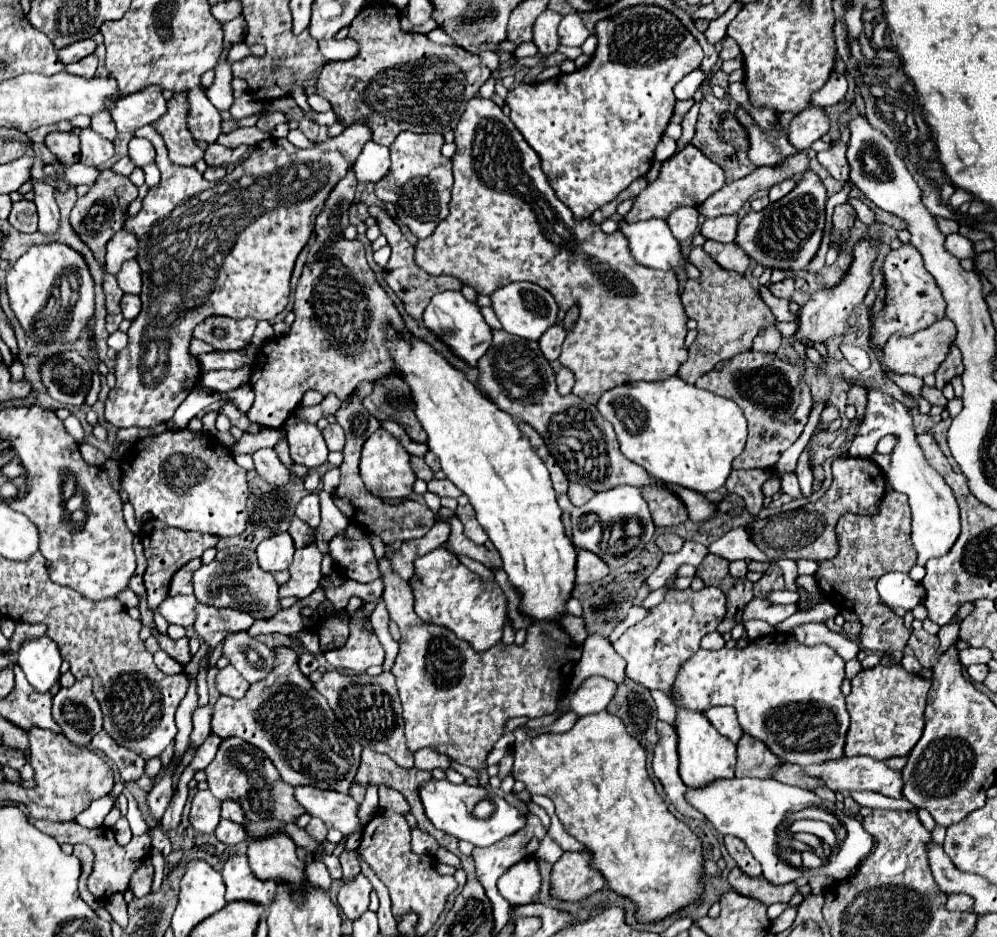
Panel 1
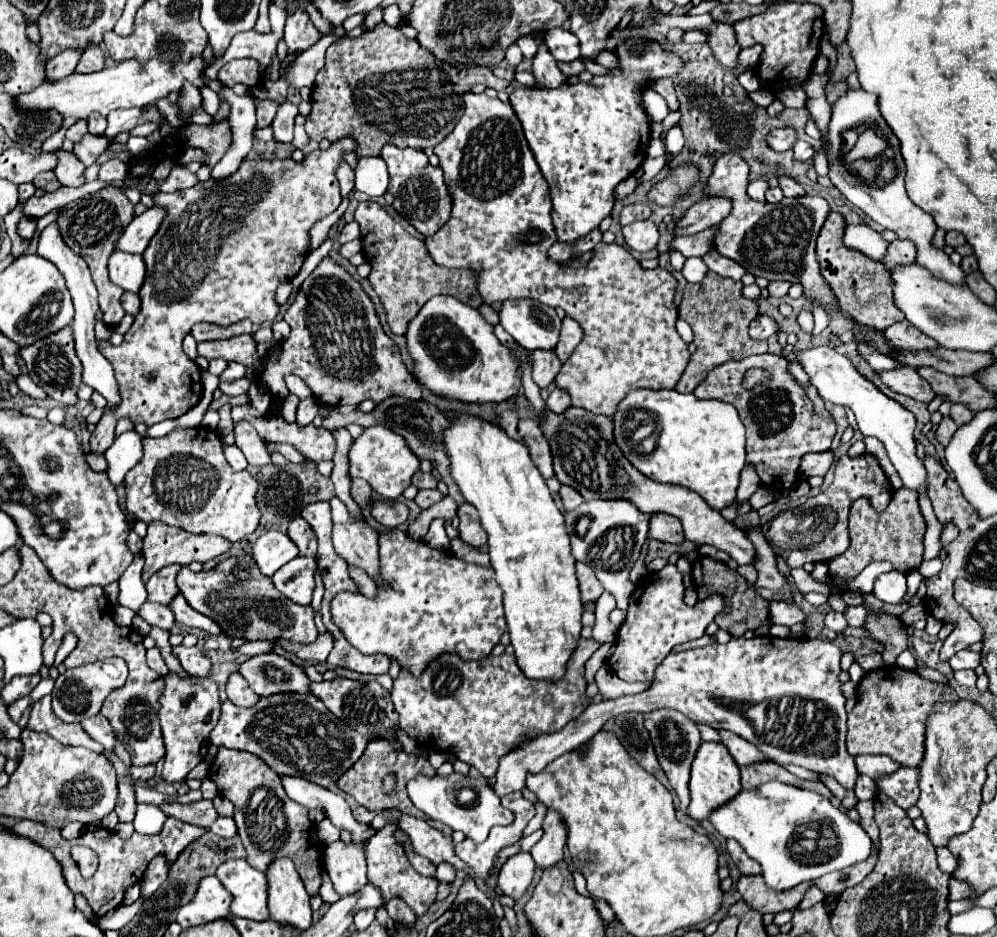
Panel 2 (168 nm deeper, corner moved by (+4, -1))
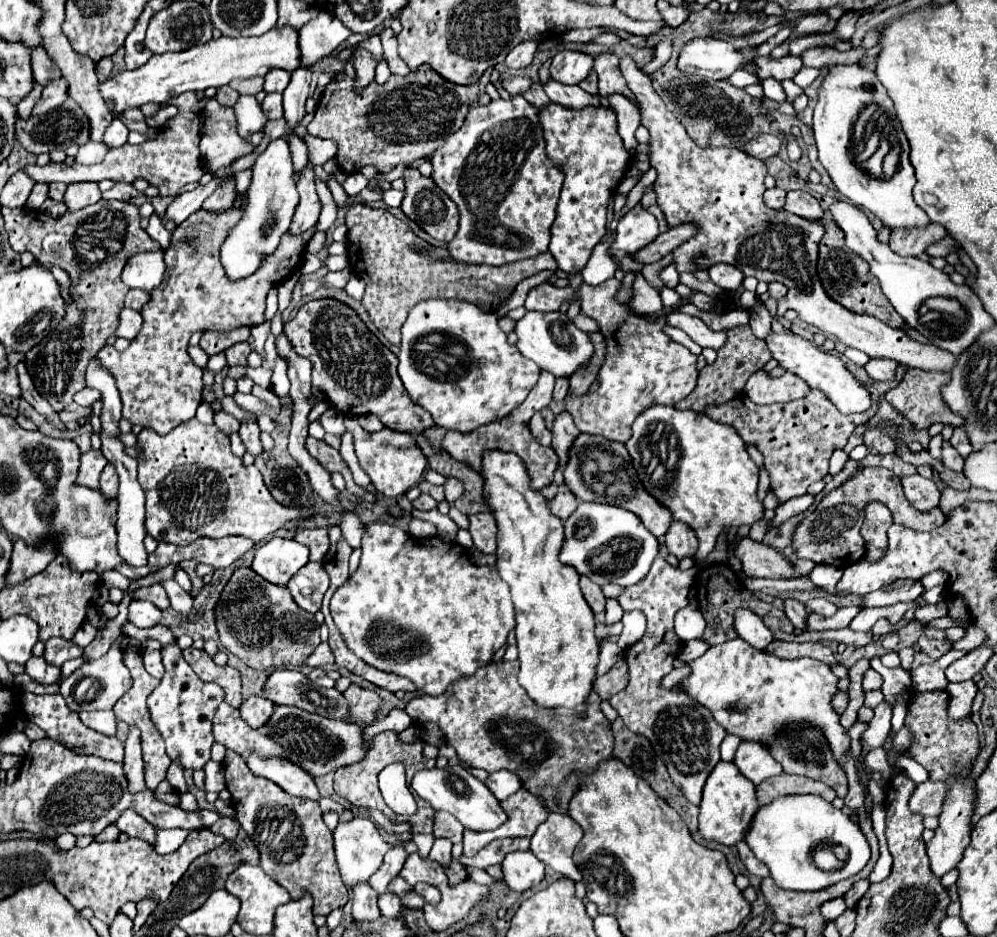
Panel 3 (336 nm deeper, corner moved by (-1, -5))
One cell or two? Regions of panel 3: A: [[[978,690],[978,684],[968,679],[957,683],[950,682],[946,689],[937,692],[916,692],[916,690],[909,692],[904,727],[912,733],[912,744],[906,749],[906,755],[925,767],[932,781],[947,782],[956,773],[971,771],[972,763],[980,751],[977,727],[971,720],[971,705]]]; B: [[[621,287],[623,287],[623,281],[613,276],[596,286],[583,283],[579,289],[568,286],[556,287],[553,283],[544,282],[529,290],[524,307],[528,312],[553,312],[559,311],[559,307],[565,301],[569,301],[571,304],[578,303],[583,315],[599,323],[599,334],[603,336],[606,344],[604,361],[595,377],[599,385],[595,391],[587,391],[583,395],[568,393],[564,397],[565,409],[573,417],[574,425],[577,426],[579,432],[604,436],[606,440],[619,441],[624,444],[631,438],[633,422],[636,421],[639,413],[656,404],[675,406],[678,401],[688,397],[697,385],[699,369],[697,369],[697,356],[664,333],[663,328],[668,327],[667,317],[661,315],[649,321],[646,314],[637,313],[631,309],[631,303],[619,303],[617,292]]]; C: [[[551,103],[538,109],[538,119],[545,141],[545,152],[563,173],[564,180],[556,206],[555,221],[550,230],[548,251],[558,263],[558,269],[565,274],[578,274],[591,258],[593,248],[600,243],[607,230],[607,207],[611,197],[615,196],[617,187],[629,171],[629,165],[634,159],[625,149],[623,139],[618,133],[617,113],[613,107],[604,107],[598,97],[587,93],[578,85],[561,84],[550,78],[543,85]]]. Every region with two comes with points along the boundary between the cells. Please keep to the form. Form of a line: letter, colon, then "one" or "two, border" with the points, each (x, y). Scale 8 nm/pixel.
A: two, border (944, 690), (947, 695), (947, 709), (951, 719), (957, 720), (970, 715)
B: one
C: two, border (551, 102), (576, 109), (588, 105), (597, 106), (599, 103)

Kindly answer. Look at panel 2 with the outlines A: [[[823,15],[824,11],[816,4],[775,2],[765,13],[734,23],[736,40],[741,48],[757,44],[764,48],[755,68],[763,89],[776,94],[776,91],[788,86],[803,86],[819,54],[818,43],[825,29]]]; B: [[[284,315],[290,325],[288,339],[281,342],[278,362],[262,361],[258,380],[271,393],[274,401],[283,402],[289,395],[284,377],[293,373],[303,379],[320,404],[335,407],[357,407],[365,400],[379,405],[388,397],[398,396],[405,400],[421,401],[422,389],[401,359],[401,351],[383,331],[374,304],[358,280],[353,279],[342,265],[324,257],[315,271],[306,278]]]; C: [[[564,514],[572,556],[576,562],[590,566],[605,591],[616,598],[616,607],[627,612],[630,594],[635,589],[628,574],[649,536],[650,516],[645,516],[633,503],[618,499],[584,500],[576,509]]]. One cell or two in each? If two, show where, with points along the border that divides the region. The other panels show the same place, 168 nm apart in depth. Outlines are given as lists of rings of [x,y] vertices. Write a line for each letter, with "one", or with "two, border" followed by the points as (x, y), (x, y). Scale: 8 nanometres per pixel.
A: one
B: one
C: one

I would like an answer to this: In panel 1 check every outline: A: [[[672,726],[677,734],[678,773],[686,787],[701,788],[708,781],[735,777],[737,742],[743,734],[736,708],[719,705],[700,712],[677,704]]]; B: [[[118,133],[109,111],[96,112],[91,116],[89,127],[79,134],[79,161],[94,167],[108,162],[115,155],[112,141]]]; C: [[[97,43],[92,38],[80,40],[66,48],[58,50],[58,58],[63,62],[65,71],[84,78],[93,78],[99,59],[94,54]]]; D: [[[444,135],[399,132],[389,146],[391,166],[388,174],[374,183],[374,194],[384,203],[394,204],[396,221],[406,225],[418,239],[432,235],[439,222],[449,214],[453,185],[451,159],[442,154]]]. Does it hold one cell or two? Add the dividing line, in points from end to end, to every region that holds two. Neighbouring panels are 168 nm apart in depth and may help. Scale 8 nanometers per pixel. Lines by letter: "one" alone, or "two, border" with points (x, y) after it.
A: two, border (705, 712), (704, 715), (710, 723), (722, 735), (725, 735), (736, 744)
B: two, border (88, 127), (100, 134), (111, 141)
C: two, border (92, 53), (77, 60), (63, 64)
D: one

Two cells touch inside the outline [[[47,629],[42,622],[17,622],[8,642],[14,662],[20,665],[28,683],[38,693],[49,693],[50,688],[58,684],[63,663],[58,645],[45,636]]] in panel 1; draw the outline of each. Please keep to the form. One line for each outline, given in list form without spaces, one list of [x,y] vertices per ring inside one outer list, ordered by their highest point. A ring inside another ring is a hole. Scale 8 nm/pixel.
[[[17,622],[15,623],[15,631],[13,632],[13,636],[9,639],[9,648],[13,652],[13,655],[16,656],[17,651],[23,644],[23,642],[27,640],[33,640],[37,638],[41,638],[44,636],[47,630],[46,624],[42,624],[42,622],[38,622],[38,624],[26,623],[26,622]]]
[[[48,636],[23,642],[14,656],[14,662],[20,665],[28,683],[38,693],[49,693],[50,688],[60,681],[60,666],[63,656]]]

